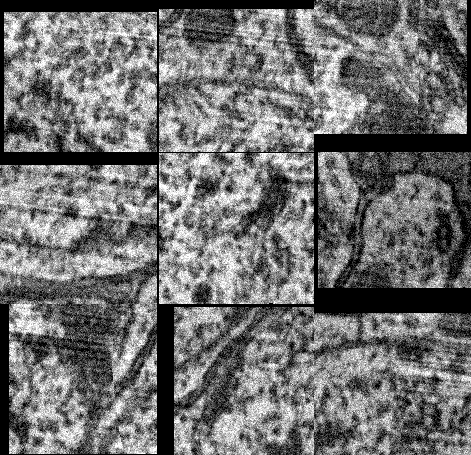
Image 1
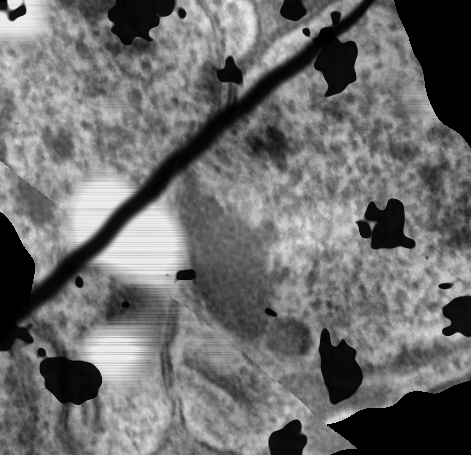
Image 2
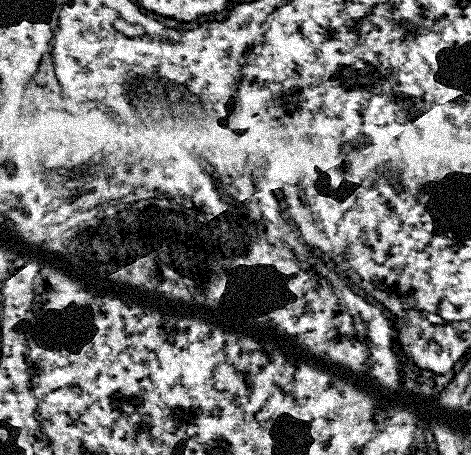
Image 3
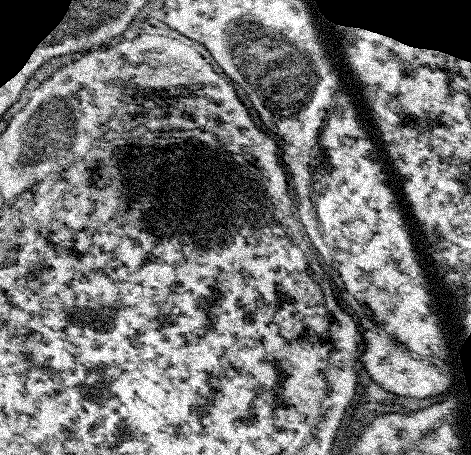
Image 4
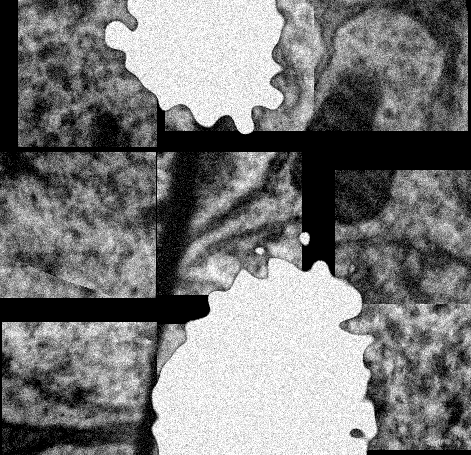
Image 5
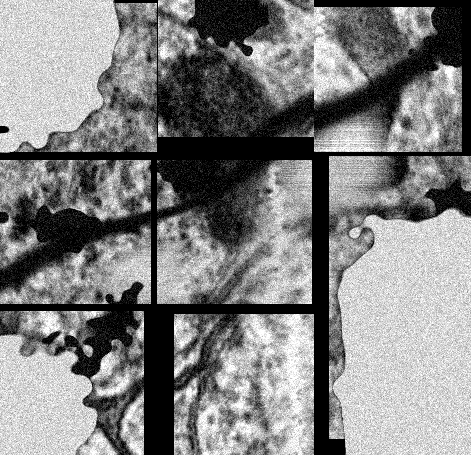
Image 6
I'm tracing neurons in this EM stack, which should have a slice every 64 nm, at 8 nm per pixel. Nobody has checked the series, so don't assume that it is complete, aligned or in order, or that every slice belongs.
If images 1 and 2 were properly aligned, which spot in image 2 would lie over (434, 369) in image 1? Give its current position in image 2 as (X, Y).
(384, 340)

